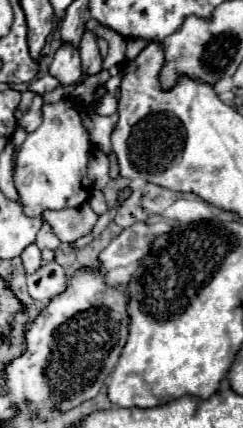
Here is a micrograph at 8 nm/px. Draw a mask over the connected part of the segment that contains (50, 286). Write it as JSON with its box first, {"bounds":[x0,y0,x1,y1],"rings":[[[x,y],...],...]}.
{"bounds":[27,261,67,303],"rings":[[[53,261],[53,263],[43,265],[39,271],[27,275],[27,291],[33,299],[39,299],[45,303],[57,293],[65,291],[65,279],[67,275],[63,267]]]}

